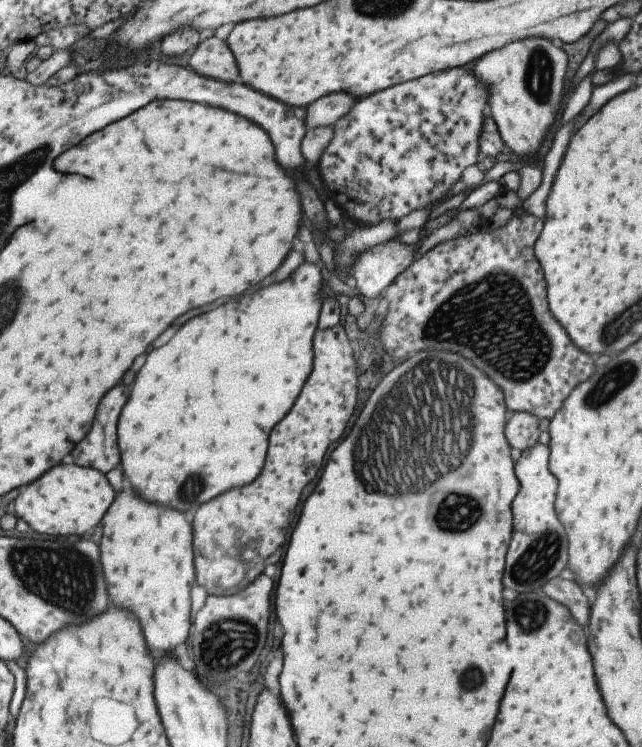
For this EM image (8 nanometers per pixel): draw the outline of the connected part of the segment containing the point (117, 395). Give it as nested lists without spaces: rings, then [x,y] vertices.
[[[113,386],[101,400],[87,436],[73,448],[73,464],[91,466],[99,472],[107,472],[119,462],[119,450],[115,444],[117,414],[127,400],[127,386]]]

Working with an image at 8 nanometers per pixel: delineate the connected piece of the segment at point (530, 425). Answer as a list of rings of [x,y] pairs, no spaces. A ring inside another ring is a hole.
[[[515,412],[505,425],[505,440],[513,450],[525,450],[537,443],[538,419],[529,412]]]

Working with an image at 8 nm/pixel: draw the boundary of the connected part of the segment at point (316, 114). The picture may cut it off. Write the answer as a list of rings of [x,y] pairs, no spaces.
[[[329,94],[305,108],[305,128],[313,130],[315,126],[330,126],[335,124],[339,118],[349,112],[351,106],[355,106],[359,98],[351,94]]]

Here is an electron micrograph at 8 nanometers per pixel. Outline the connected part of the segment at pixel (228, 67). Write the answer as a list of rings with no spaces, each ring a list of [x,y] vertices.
[[[219,38],[203,40],[191,54],[189,66],[201,76],[221,82],[233,82],[239,76],[232,52]]]

